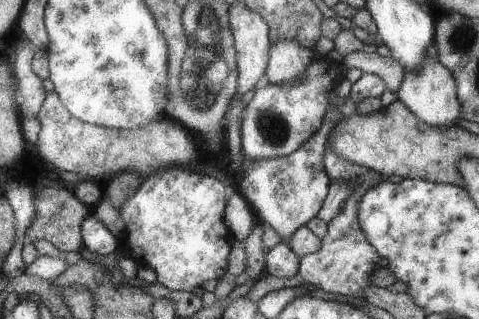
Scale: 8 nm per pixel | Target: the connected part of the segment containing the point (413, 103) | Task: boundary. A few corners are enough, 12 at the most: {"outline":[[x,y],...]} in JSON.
{"outline":[[429,57],[405,71],[397,99],[433,127],[457,126],[452,73]]}

